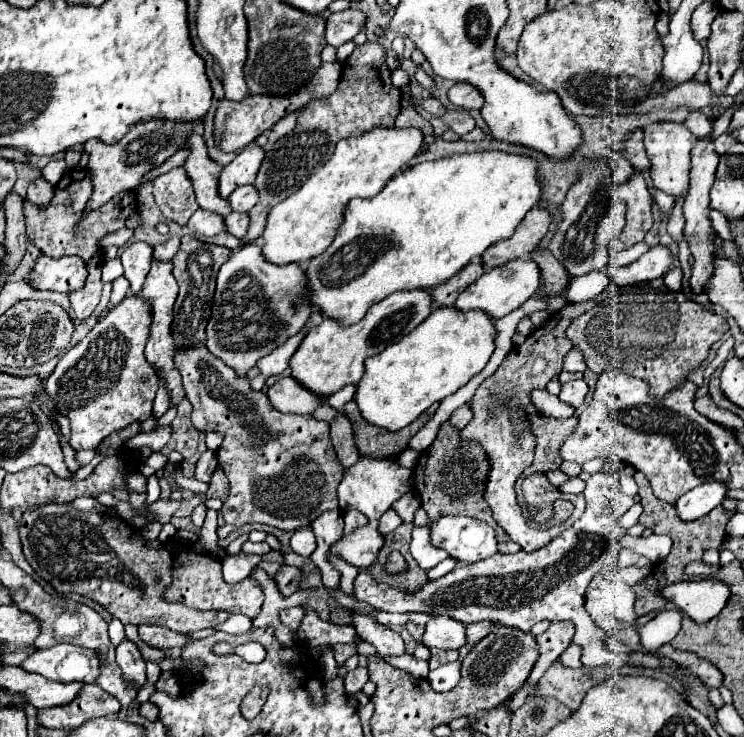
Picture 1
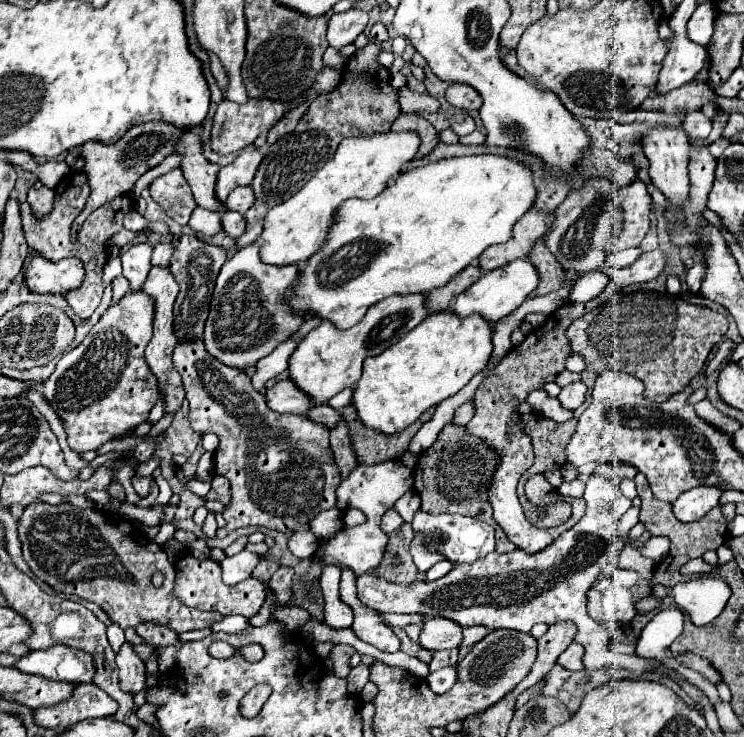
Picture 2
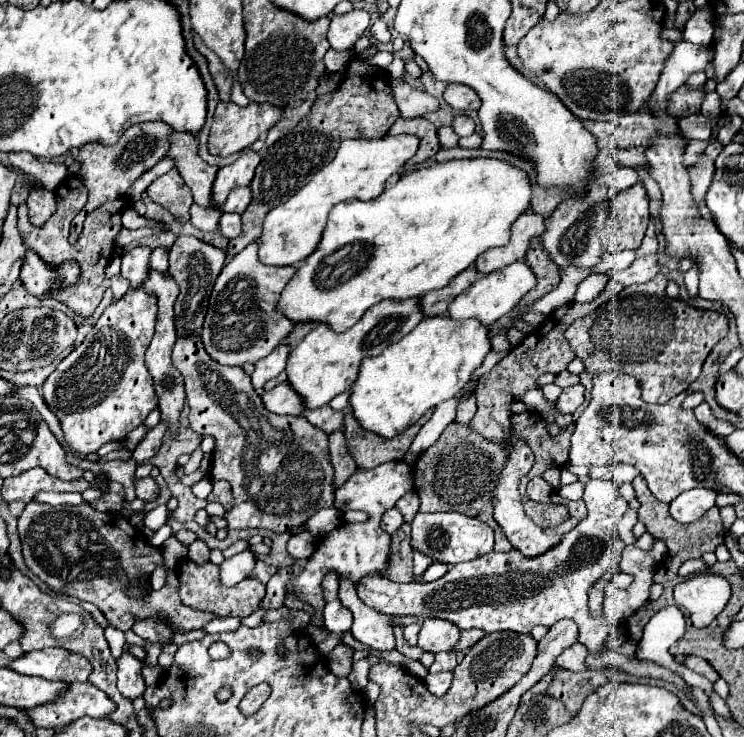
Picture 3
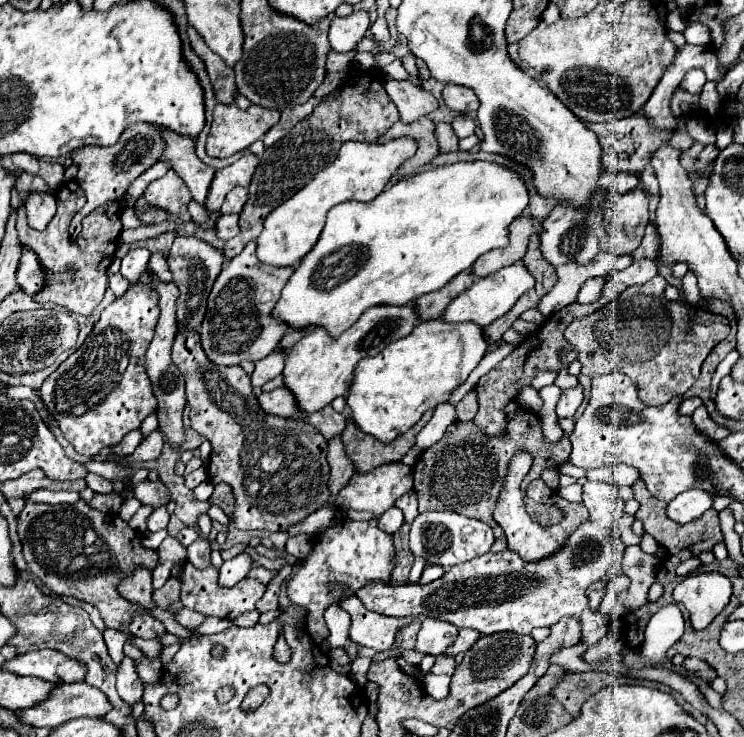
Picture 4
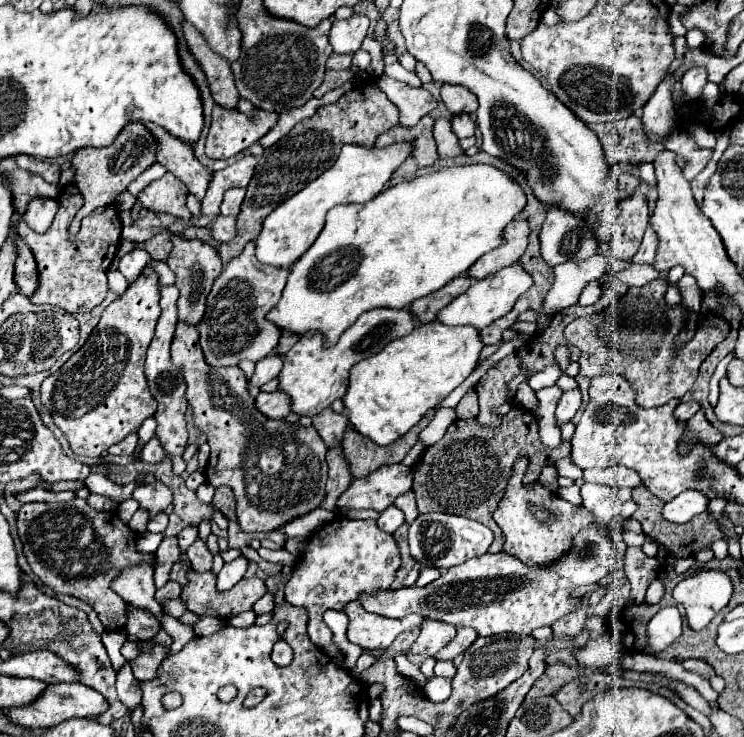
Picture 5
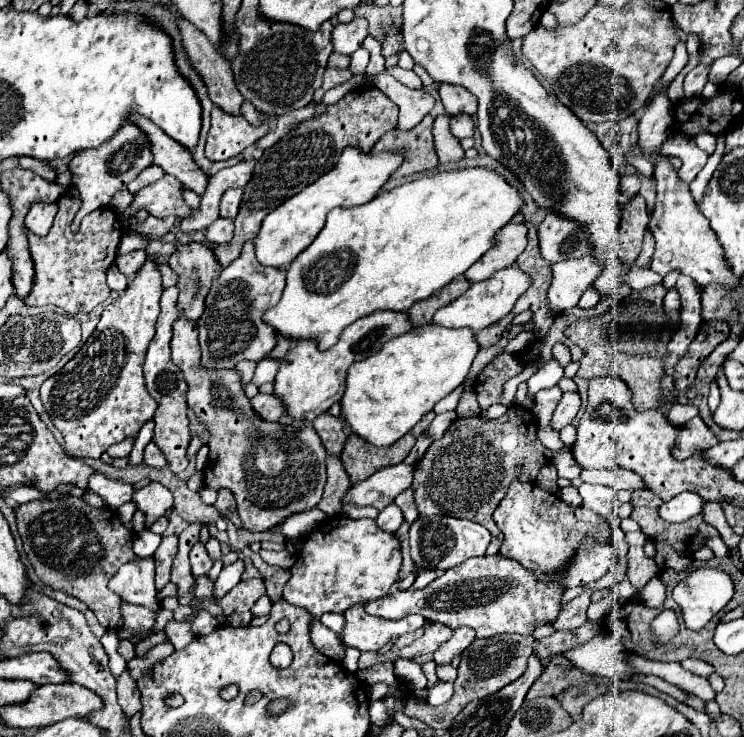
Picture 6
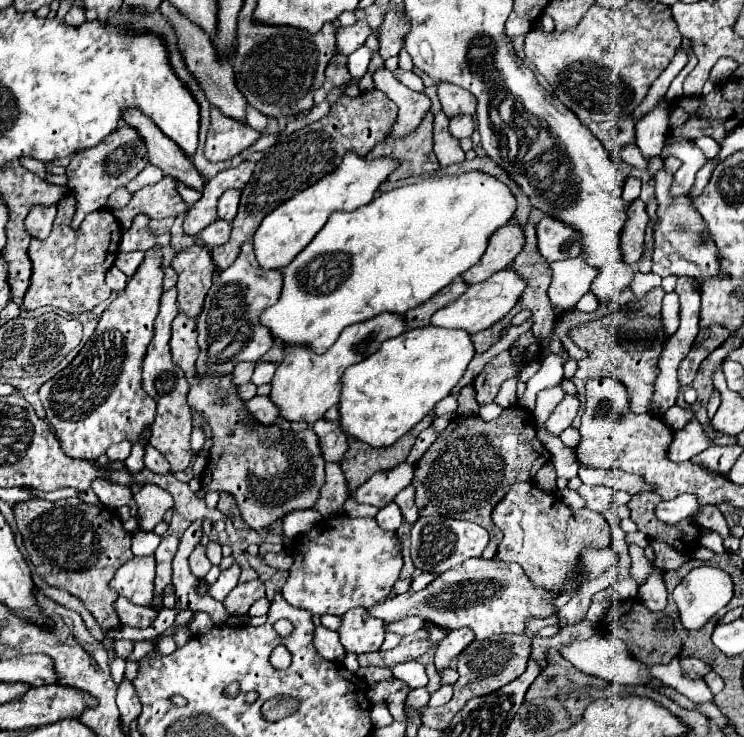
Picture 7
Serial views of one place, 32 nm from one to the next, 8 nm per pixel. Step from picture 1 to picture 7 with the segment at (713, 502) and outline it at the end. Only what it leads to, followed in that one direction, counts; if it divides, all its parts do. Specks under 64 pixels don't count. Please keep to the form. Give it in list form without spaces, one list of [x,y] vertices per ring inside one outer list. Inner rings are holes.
[[[686,492],[686,494],[676,496],[676,498],[670,500],[670,502],[660,502],[660,504],[656,506],[656,516],[658,516],[662,522],[676,524],[676,522],[682,522],[682,520],[694,516],[698,510],[700,510],[700,504],[698,504],[696,496]]]

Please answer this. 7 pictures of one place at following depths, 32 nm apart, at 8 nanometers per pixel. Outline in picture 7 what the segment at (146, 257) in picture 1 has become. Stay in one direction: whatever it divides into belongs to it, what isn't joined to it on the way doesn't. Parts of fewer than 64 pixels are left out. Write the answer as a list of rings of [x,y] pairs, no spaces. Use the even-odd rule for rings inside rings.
[[[136,250],[136,252],[128,252],[128,254],[118,254],[116,258],[116,266],[128,276],[132,278],[134,272],[138,270],[138,266],[144,262],[144,252],[142,250]]]

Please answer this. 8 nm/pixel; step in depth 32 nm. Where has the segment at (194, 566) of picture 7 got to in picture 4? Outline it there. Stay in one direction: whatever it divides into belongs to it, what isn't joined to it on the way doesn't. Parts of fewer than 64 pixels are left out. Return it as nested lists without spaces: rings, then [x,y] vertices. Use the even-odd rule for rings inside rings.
[[[198,538],[196,542],[192,542],[188,546],[188,560],[192,564],[196,564],[196,568],[206,568],[210,564],[210,544],[202,538]]]

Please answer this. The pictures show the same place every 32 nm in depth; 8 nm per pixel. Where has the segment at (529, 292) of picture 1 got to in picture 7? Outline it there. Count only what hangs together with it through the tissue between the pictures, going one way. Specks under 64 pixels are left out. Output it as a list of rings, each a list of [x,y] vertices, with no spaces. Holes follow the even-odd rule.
[[[506,268],[496,272],[494,276],[490,276],[484,282],[478,284],[470,284],[470,288],[464,292],[464,296],[460,296],[456,302],[440,308],[434,316],[432,316],[432,324],[434,326],[444,326],[444,328],[462,328],[466,332],[480,332],[484,328],[490,328],[494,322],[502,320],[516,304],[516,300],[522,296],[526,286],[526,280],[514,270],[514,268]]]

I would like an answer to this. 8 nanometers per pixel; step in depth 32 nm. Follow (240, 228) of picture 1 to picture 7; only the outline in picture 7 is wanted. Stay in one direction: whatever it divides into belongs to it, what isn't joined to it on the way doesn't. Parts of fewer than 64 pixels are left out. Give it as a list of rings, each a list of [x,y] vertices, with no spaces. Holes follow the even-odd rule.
[[[216,220],[214,224],[210,224],[208,228],[204,228],[200,232],[200,238],[202,238],[204,246],[212,248],[212,246],[220,246],[220,244],[228,242],[230,232],[232,232],[232,224],[228,220]]]

